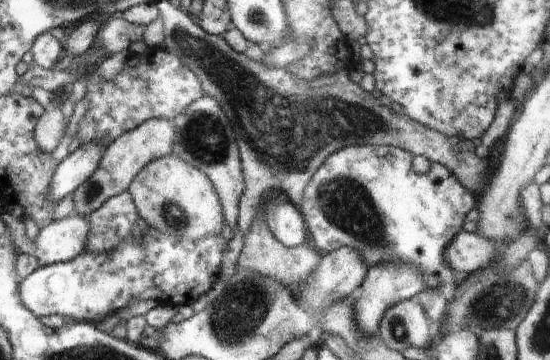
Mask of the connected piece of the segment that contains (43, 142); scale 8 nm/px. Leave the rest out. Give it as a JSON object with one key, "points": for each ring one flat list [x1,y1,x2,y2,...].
{"points":[[58,96,55,102,46,107,34,127,34,141,38,143,38,149,44,153,52,154,65,136,67,121,60,109,62,99,62,96]]}

